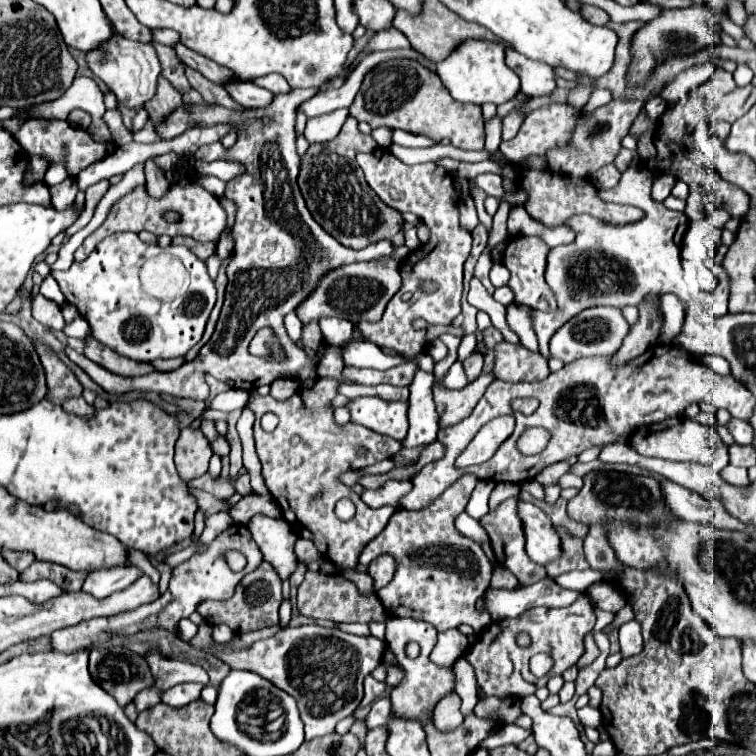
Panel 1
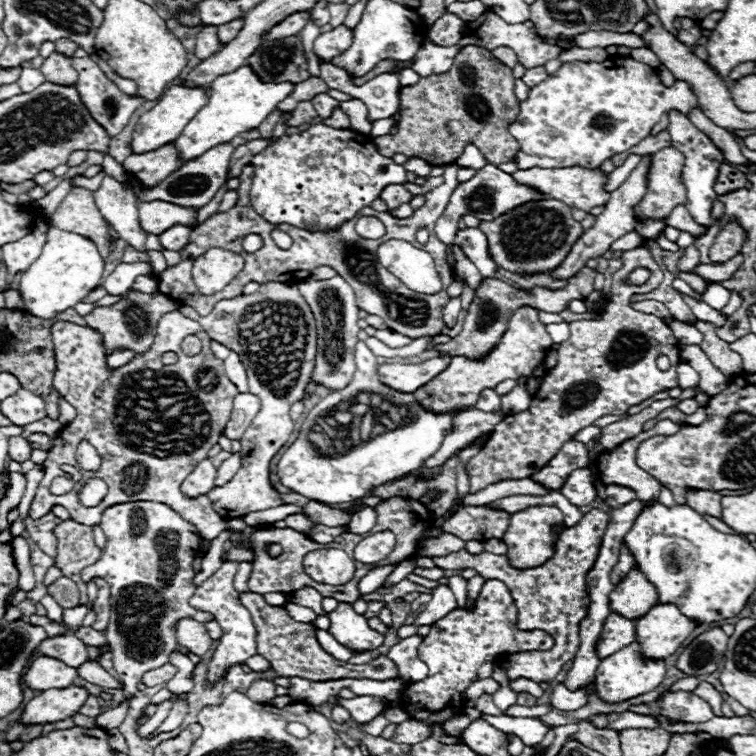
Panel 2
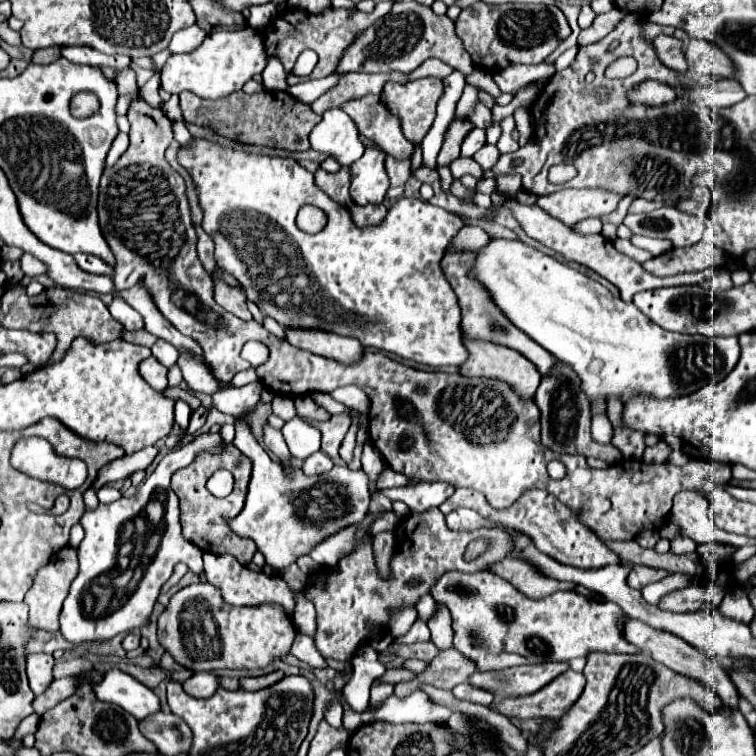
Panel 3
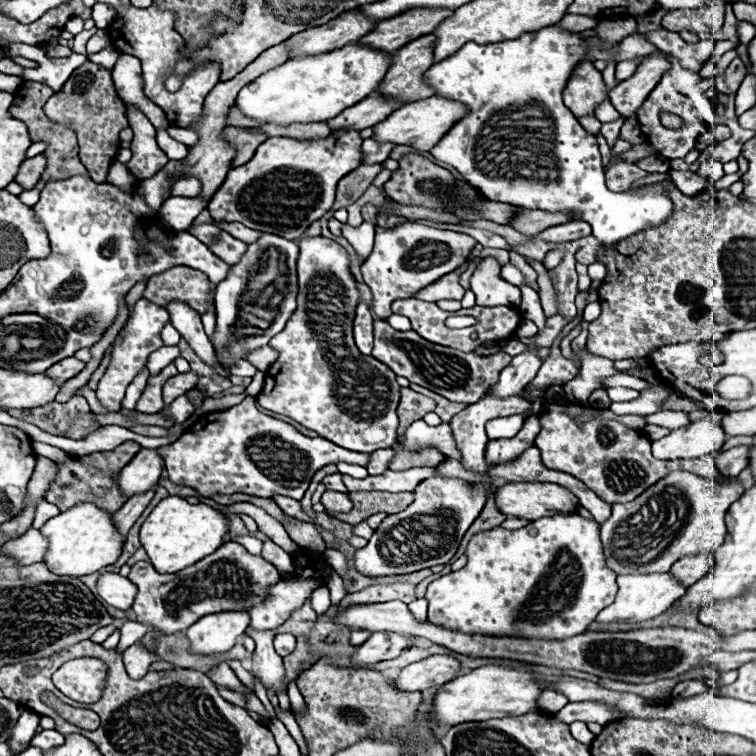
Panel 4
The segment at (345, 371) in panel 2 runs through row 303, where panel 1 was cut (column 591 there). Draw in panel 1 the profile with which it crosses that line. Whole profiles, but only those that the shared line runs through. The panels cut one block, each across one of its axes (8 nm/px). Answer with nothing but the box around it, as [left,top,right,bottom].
[550,306,628,362]

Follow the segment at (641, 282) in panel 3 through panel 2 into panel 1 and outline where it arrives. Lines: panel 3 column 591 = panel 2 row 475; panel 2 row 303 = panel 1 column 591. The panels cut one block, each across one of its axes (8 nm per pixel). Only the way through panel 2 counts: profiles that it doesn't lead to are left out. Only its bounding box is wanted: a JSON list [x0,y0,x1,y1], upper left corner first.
[532,164,688,358]

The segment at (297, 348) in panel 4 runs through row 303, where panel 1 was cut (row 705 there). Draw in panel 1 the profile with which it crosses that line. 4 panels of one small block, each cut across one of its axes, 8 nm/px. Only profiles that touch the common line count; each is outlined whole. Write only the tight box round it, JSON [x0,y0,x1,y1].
[216,626,386,740]

